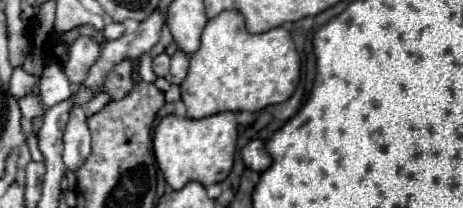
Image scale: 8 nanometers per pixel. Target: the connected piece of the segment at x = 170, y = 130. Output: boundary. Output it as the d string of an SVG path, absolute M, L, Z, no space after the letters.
M218 113L204 119L188 119L168 115L153 133L153 153L166 183L172 189L182 189L190 181L198 181L204 187L220 183L228 177L234 165L236 153L236 117L234 113Z

